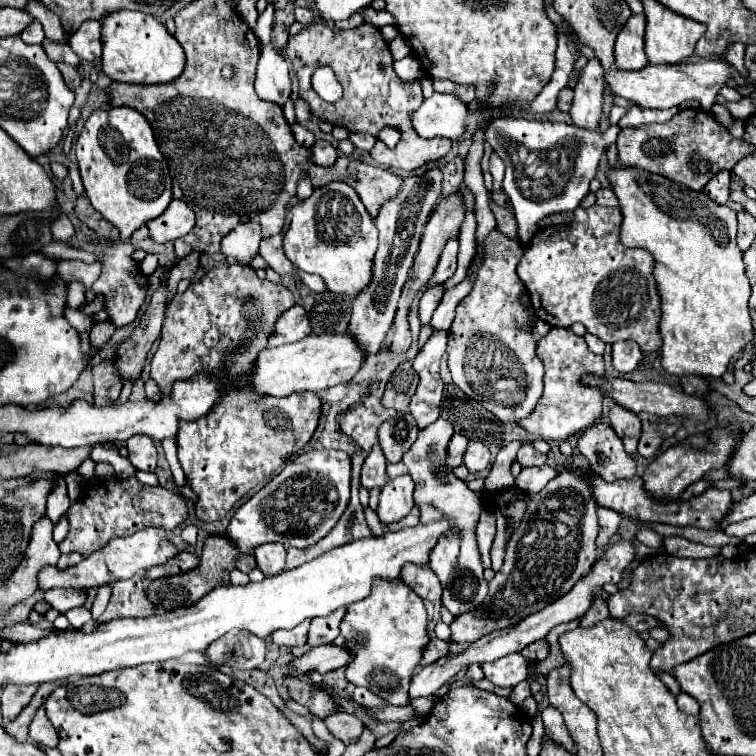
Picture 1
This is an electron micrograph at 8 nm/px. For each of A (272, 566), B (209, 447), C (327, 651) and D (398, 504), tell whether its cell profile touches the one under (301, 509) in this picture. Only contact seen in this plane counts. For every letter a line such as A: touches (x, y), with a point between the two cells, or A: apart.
A: touches (270, 542)
B: touches (283, 466)
C: apart
D: apart

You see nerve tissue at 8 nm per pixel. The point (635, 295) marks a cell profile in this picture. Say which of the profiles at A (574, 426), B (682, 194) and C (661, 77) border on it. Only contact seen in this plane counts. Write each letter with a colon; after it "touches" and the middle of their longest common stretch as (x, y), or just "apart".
A: touches (561, 326)
B: touches (652, 273)
C: apart

